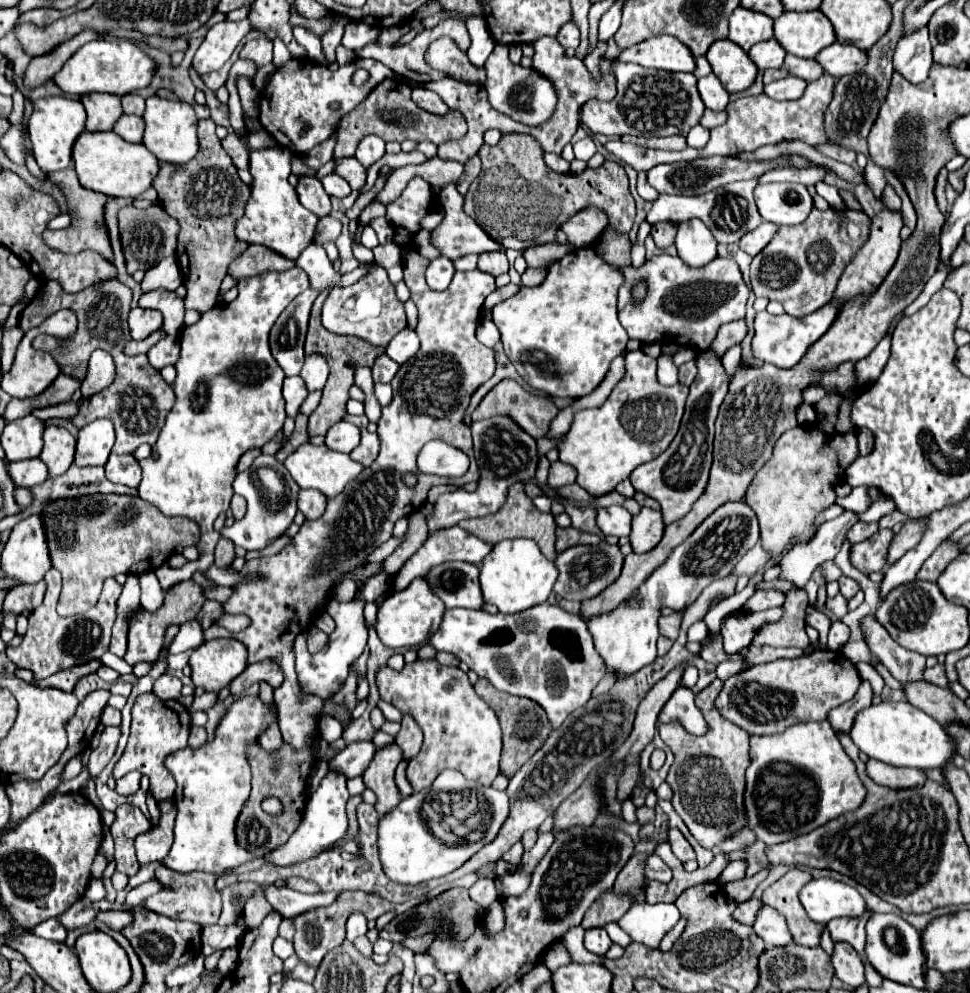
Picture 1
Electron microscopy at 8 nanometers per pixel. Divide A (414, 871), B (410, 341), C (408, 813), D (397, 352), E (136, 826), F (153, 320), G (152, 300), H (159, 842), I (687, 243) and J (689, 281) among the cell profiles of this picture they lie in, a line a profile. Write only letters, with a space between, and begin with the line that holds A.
A C
B D
E
F
G
H
I
J

